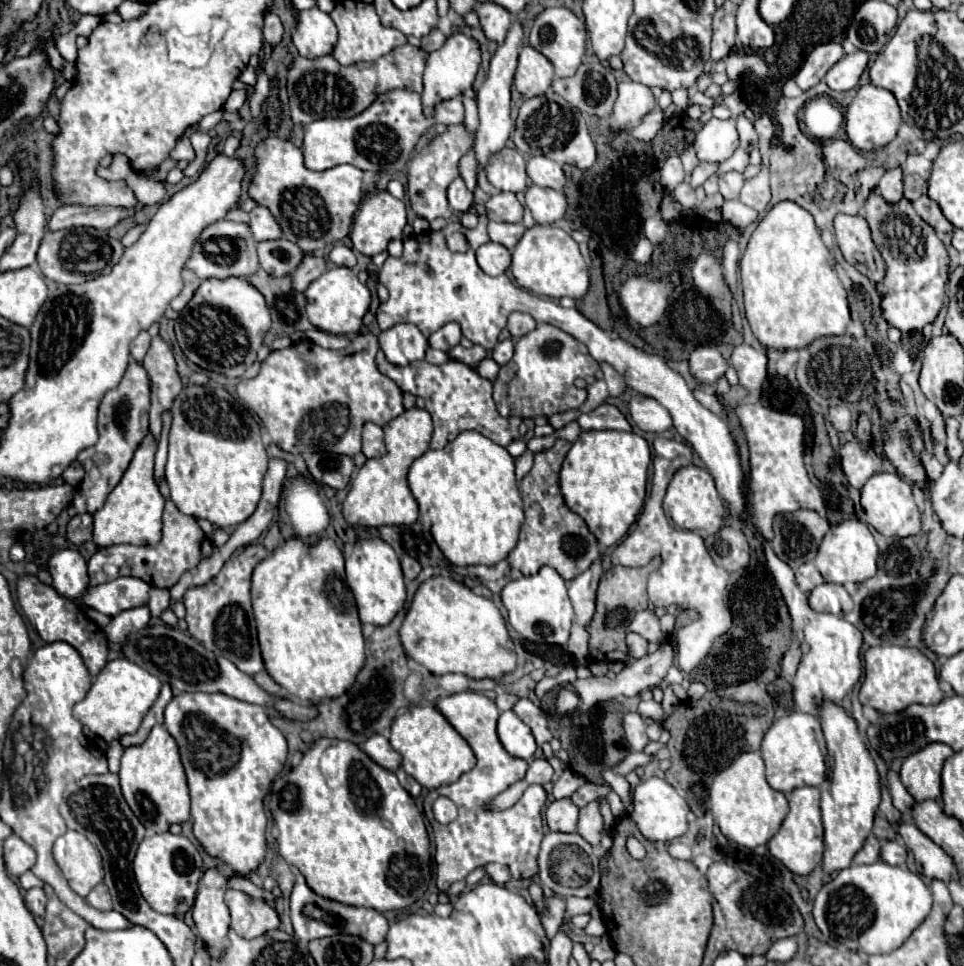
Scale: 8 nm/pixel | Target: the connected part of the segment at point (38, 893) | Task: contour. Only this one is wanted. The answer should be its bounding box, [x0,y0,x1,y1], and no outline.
[24,887,46,917]

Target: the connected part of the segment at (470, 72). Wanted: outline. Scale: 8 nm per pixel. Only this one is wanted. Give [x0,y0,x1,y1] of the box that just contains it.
[422,33,480,115]

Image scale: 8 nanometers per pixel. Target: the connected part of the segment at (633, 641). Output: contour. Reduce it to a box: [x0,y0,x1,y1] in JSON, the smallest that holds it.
[626,631,648,659]

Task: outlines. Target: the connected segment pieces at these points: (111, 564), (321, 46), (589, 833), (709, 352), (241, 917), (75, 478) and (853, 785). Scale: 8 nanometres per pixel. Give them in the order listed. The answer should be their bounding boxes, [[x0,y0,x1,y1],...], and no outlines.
[[88,499,204,589],[292,7,338,59],[576,801,604,847],[690,345,728,385],[224,889,280,939],[62,461,84,487],[820,703,880,873]]

